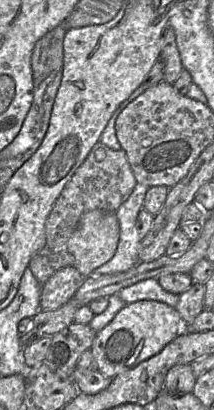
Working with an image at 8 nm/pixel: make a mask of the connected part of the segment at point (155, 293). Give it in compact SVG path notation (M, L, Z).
M154 278L145 279L126 287L118 295L126 304L142 300L153 300L175 308L179 301L179 295L164 290L158 279Z

